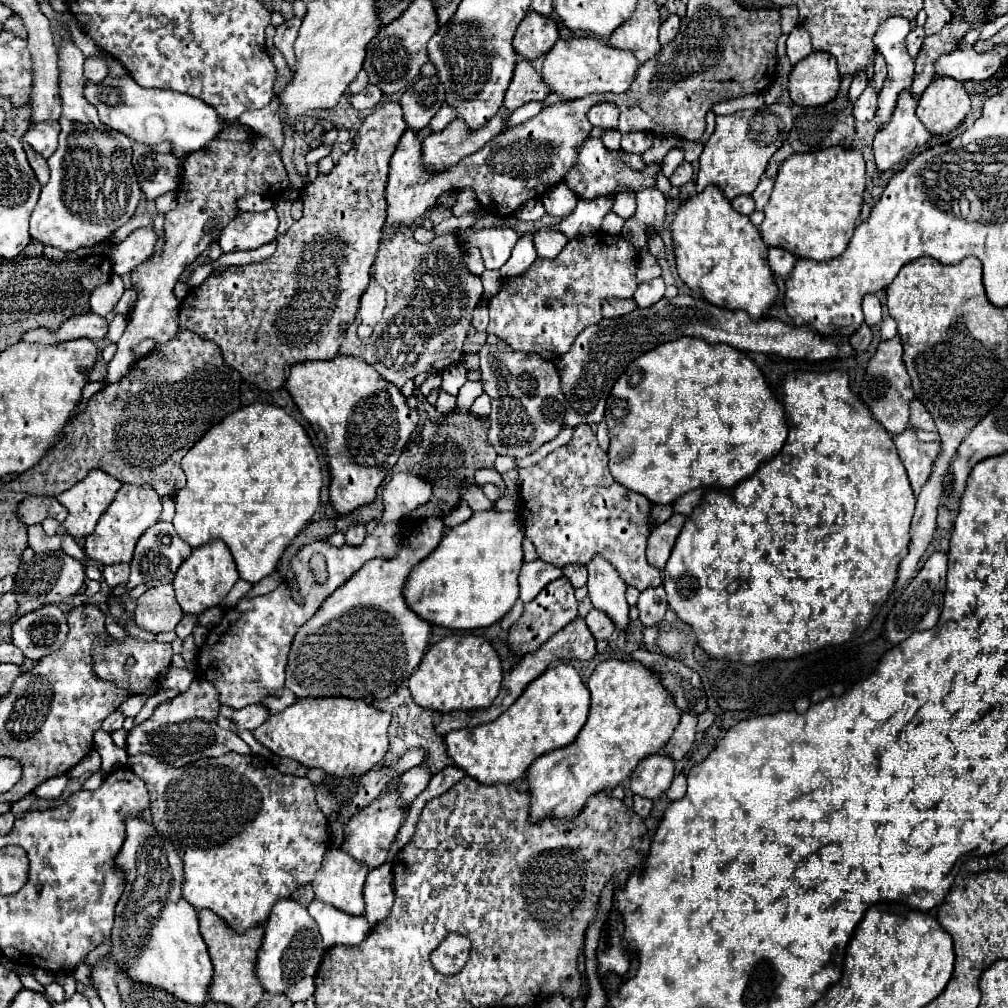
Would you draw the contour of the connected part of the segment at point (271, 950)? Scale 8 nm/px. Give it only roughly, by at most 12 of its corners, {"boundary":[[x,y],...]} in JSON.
{"boundary":[[278,900],[256,978],[270,996],[314,976],[324,956],[306,906]]}

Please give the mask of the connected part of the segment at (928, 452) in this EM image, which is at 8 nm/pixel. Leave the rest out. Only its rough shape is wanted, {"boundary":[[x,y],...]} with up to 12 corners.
{"boundary":[[912,428],[894,436],[918,496],[928,482],[940,440],[920,442]]}

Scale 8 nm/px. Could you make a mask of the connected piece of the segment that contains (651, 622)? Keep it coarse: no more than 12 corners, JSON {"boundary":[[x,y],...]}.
{"boundary":[[664,588],[638,598],[640,622],[658,626],[668,610]]}

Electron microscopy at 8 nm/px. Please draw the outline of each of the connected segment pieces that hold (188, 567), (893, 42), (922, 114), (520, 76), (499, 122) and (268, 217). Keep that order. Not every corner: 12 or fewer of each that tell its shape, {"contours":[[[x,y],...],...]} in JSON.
{"contours":[[[224,542],[194,548],[176,572],[180,608],[220,606],[238,578]],[[910,20],[882,22],[874,44],[888,64],[876,122],[884,126],[910,88],[914,60],[904,50]],[[936,76],[916,114],[930,134],[948,134],[970,112],[964,86]],[[528,60],[516,62],[506,110],[550,94]],[[506,114],[470,132],[454,120],[422,142],[424,168],[436,174],[474,154],[504,130]],[[274,208],[242,212],[220,234],[222,252],[254,250],[278,234]]]}

